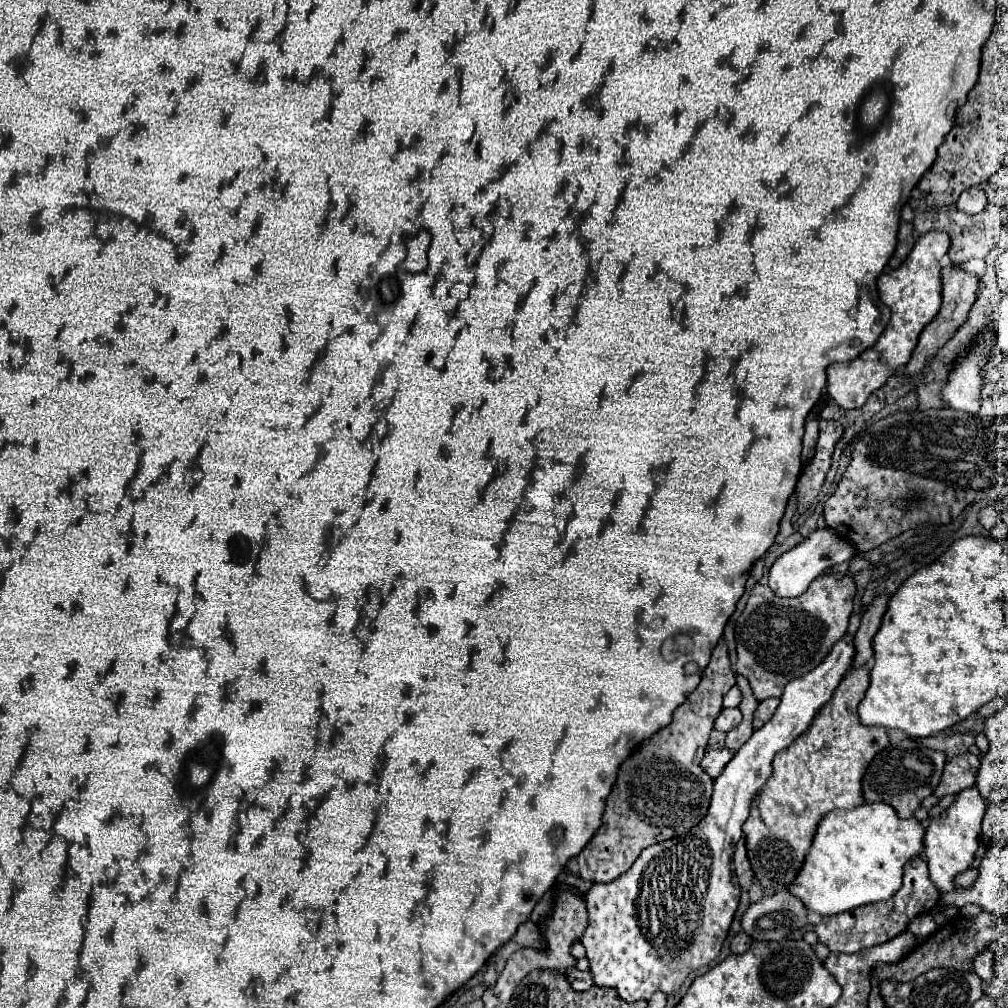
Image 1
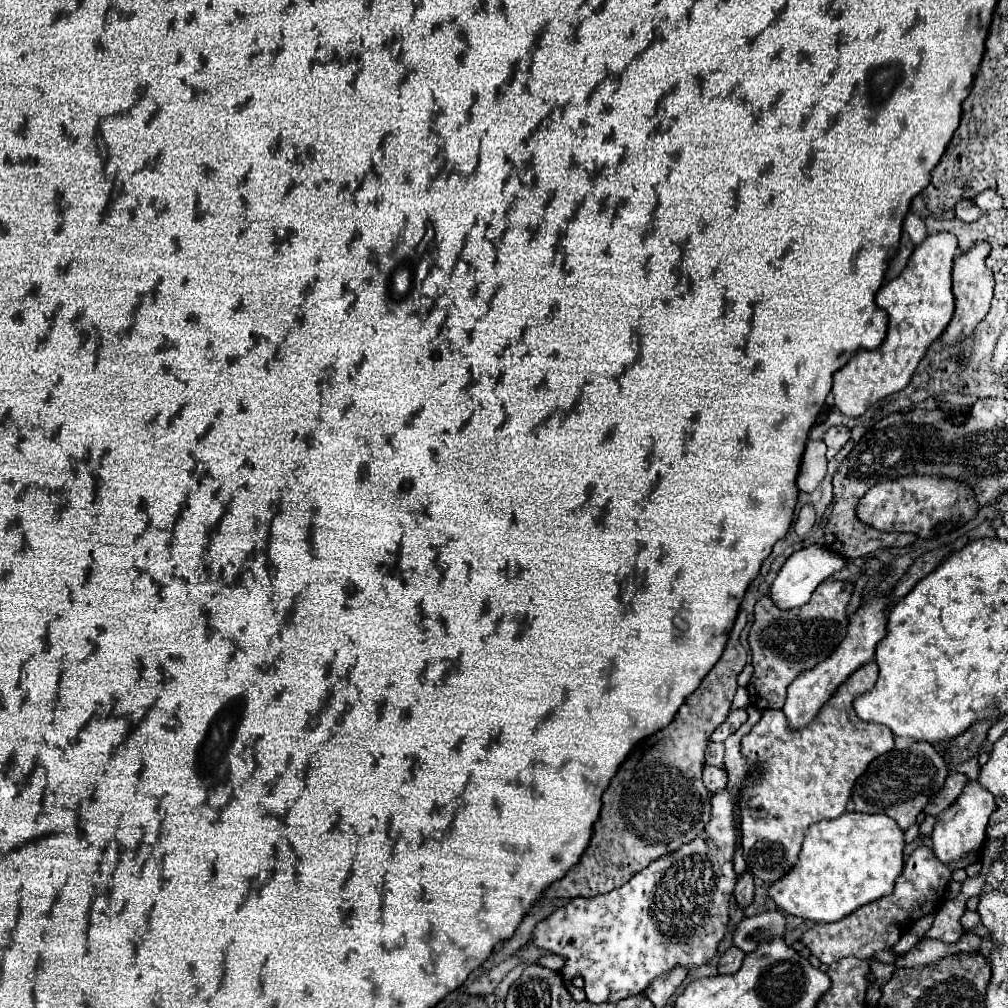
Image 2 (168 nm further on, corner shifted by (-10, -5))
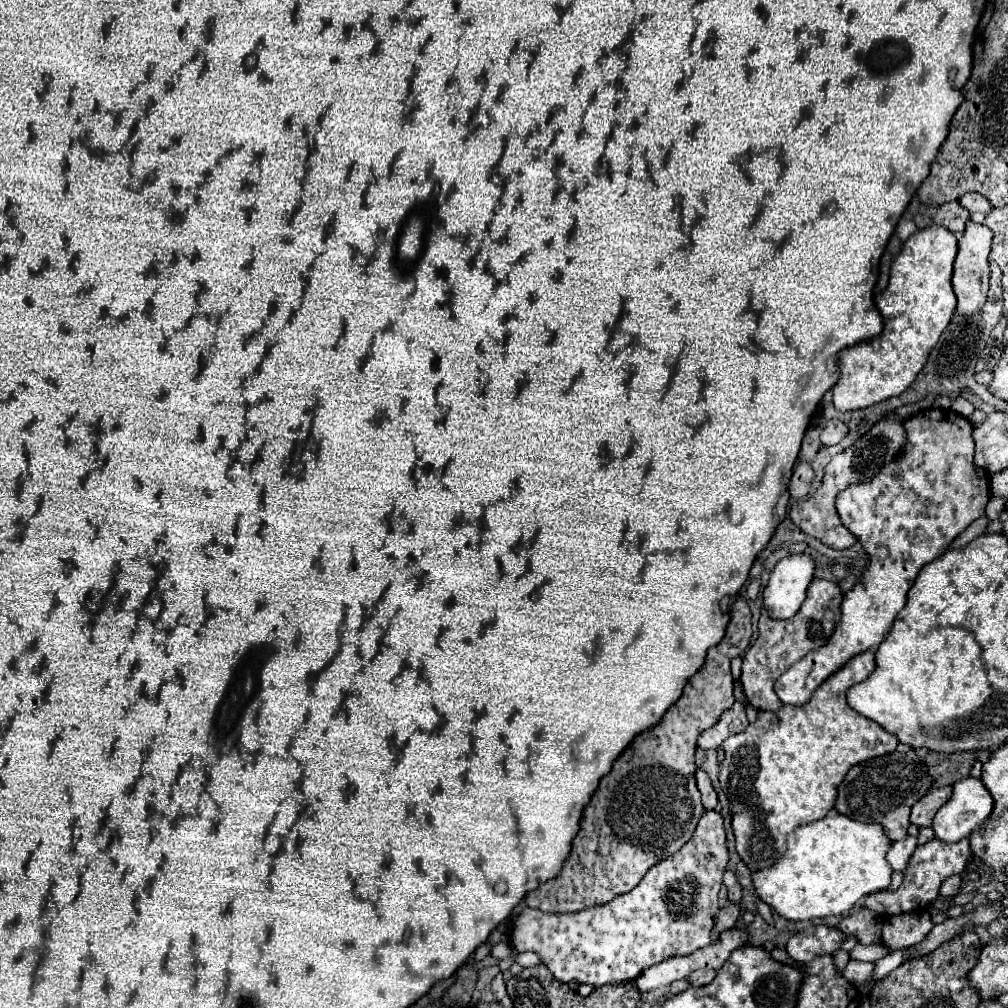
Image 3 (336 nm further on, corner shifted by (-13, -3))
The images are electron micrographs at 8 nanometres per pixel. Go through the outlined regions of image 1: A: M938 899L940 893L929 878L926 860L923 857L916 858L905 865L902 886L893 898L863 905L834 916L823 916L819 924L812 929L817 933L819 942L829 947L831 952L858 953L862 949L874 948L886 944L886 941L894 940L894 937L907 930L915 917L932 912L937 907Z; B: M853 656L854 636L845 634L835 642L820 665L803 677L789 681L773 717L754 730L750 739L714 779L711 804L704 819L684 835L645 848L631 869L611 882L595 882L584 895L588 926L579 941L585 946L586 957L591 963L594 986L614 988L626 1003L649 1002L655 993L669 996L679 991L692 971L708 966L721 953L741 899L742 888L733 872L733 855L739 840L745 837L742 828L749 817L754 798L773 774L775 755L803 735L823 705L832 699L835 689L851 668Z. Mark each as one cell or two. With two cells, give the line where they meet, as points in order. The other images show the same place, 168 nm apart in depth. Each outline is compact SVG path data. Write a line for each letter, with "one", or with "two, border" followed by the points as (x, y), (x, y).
A: one
B: one

